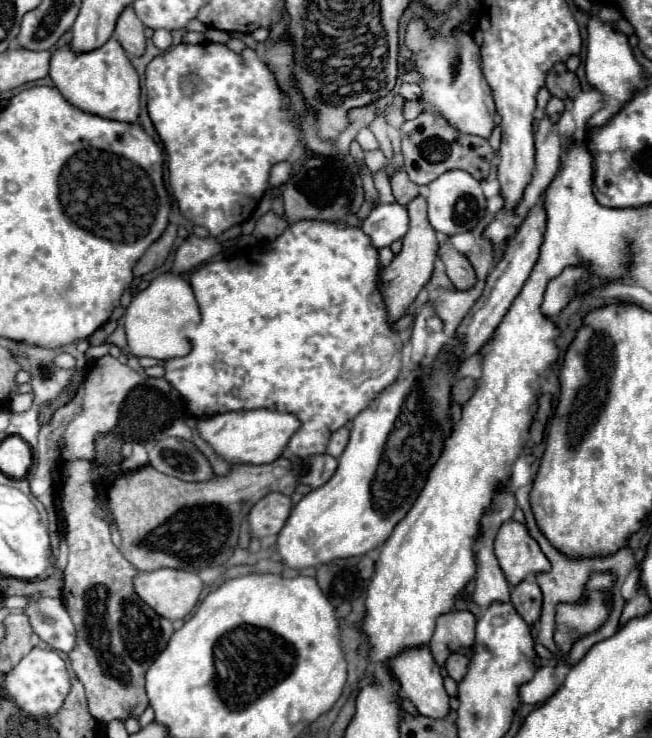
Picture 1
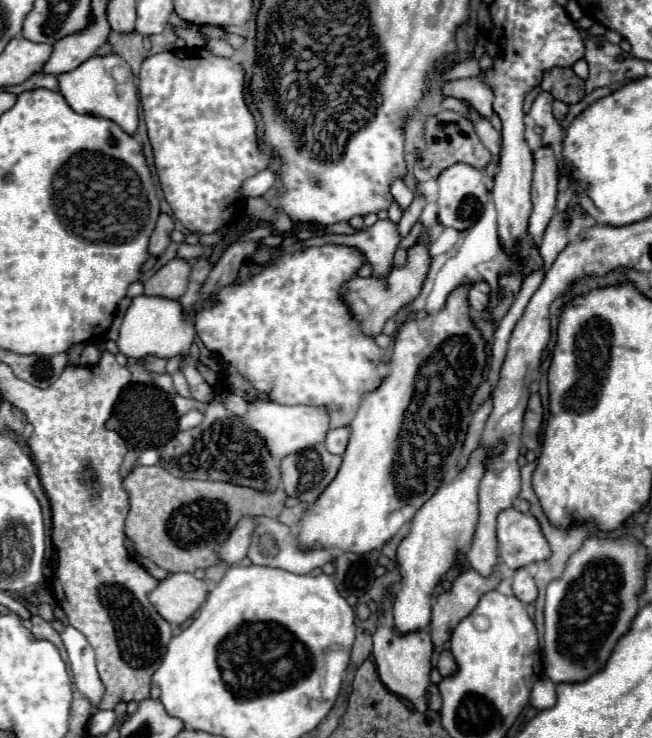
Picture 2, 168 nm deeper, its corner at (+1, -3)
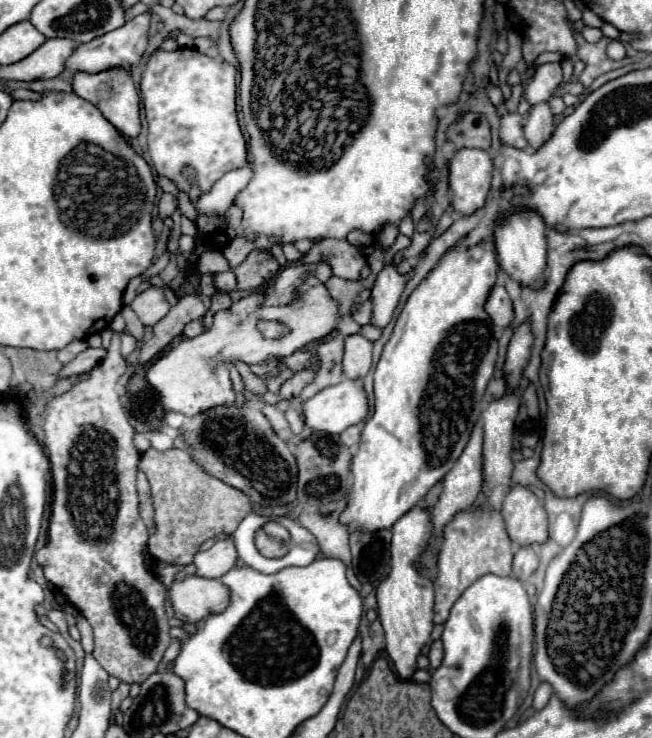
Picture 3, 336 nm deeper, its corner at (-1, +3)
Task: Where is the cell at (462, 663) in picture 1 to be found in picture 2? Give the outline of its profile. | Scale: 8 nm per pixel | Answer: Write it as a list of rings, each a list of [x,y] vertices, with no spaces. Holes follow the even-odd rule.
[[[443,650],[441,656],[439,656],[439,662],[437,662],[437,670],[441,676],[449,676],[455,672],[455,660],[451,656],[449,650]]]

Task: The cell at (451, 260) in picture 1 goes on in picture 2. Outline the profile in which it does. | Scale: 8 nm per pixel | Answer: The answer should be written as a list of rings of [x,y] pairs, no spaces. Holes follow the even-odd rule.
[[[473,282],[473,288],[469,292],[469,304],[473,310],[477,312],[483,312],[489,304],[489,294],[491,294],[491,288],[487,282]]]

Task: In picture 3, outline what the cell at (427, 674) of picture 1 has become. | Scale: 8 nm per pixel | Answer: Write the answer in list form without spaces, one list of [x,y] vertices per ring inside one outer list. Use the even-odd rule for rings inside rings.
[[[415,506],[393,524],[391,532],[391,572],[377,586],[377,614],[385,630],[385,652],[397,674],[403,680],[409,680],[417,670],[417,658],[429,642],[433,630],[433,582],[413,568],[419,552],[427,546],[431,534],[431,514],[423,506]]]

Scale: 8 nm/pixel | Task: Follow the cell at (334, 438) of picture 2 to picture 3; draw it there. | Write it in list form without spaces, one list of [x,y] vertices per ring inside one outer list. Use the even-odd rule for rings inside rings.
[[[349,426],[339,438],[341,438],[341,442],[345,444],[345,446],[349,446],[349,448],[355,448],[355,444],[359,442],[359,434],[361,434],[361,430],[359,430],[359,426]]]

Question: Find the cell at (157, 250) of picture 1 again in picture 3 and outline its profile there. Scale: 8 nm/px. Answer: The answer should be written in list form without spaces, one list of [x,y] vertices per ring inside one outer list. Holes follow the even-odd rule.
[[[163,194],[161,200],[159,200],[159,206],[157,206],[159,218],[163,218],[163,220],[169,218],[175,212],[175,208],[177,208],[177,200],[171,194]]]

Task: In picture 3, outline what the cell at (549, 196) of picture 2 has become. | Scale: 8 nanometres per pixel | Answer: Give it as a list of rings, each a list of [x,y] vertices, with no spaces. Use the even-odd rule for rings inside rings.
[[[537,104],[529,110],[529,120],[525,124],[525,138],[533,150],[539,150],[553,134],[553,114],[549,110],[549,104]]]

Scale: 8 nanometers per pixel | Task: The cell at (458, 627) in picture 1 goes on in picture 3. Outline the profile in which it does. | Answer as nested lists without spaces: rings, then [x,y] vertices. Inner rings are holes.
[[[481,506],[477,512],[459,512],[445,526],[445,542],[439,554],[437,580],[435,580],[435,624],[443,624],[449,618],[449,610],[457,598],[481,576],[497,574],[509,576],[515,548],[507,536],[501,512],[491,506]]]

